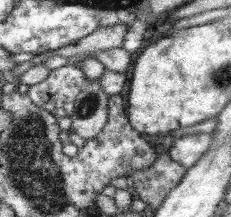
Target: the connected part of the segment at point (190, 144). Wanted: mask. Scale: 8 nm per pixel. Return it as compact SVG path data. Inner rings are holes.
M197 133L180 136L173 140L168 155L184 168L196 164L212 146L215 136L212 133Z

